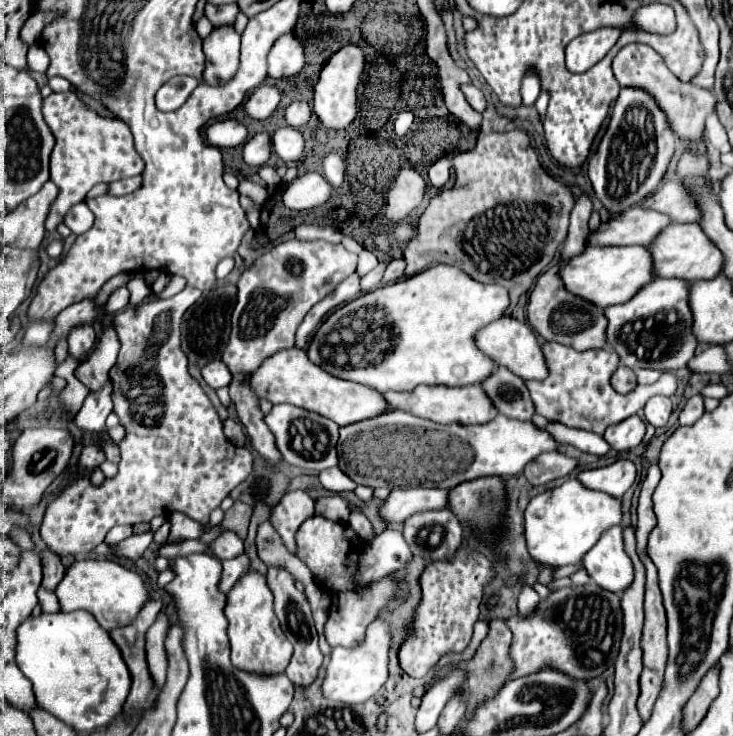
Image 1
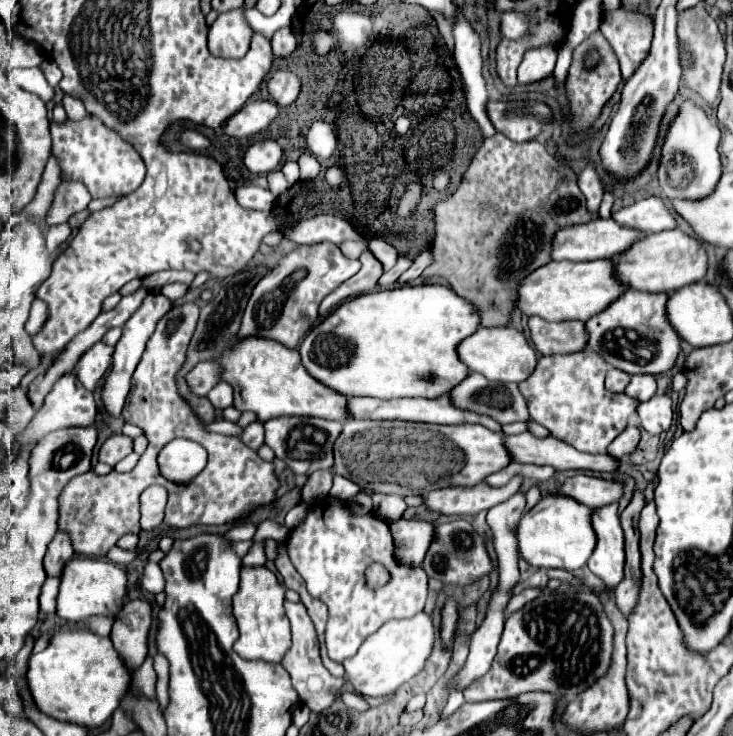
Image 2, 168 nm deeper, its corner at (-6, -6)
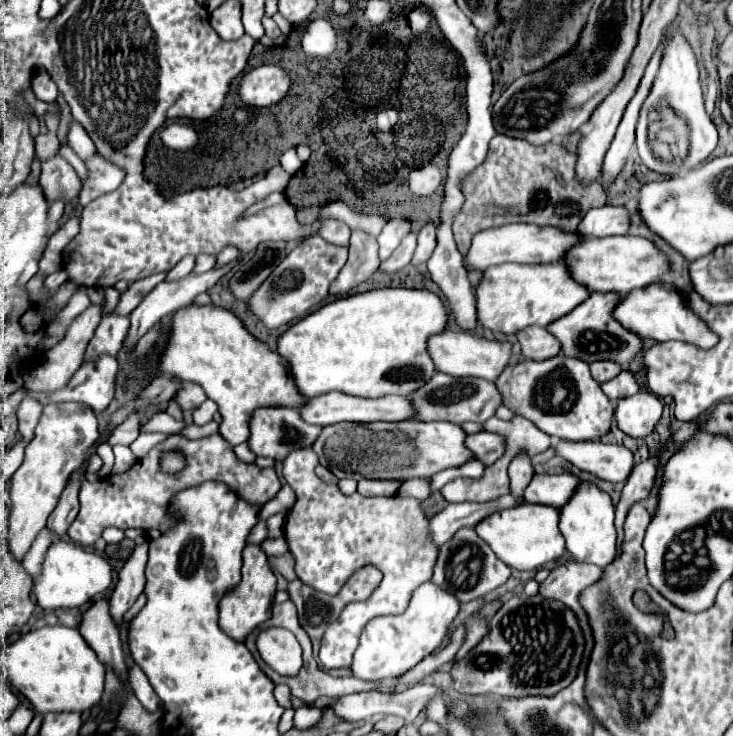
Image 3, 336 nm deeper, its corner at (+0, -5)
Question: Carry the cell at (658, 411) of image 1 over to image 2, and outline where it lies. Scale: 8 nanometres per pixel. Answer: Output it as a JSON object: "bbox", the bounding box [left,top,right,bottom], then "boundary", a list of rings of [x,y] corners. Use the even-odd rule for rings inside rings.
{"bbox":[638,396,674,434],"boundary":[[[654,396],[638,406],[638,416],[640,416],[640,426],[646,432],[650,434],[668,432],[674,418],[672,400],[668,396]]]}

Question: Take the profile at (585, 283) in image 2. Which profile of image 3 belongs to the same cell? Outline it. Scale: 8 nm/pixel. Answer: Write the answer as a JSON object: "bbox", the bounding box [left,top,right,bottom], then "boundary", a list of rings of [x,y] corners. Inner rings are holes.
{"bbox":[474,263,588,335],"boundary":[[[540,263],[540,265],[496,265],[486,269],[480,283],[474,287],[478,323],[492,333],[514,335],[530,325],[548,327],[552,321],[570,313],[576,305],[588,299],[588,289],[572,281],[564,263]]]}

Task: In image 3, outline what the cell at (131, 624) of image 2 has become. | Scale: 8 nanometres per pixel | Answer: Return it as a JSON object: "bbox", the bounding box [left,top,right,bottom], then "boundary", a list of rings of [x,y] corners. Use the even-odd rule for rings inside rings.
{"bbox":[110,543,148,625],"boundary":[[[148,543],[136,545],[124,567],[118,571],[118,581],[110,595],[110,613],[118,625],[122,621],[122,615],[136,603],[138,595],[144,589],[146,555],[148,555]]]}

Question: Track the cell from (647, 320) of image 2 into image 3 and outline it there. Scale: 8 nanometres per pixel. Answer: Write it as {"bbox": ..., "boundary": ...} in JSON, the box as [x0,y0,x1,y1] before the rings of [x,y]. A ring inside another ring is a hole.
{"bbox":[548,293,642,367],"boundary":[[[592,293],[584,303],[572,309],[572,313],[566,313],[564,317],[548,325],[548,331],[560,341],[562,353],[568,357],[578,357],[586,363],[610,359],[610,361],[620,363],[622,367],[628,367],[630,361],[642,351],[642,339],[626,331],[612,317],[612,309],[616,307],[616,303],[620,303],[620,299],[622,295],[616,295],[616,293],[604,293],[604,295]]]}

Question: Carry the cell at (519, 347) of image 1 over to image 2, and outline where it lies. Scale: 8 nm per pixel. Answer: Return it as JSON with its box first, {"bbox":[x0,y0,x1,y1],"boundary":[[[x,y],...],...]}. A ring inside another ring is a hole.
{"bbox":[458,326,538,382],"boundary":[[[498,326],[498,328],[478,328],[470,338],[458,344],[458,356],[468,366],[470,372],[478,372],[494,382],[522,382],[534,374],[534,364],[538,362],[536,350],[528,344],[524,332]]]}

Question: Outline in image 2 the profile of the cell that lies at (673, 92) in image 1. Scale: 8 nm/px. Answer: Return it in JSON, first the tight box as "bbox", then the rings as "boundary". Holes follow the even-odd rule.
{"bbox":[600,8,654,80],"boundary":[[[618,8],[606,12],[600,30],[618,54],[622,78],[628,80],[634,70],[644,62],[646,54],[650,54],[650,42],[654,38],[654,20],[646,14]]]}

